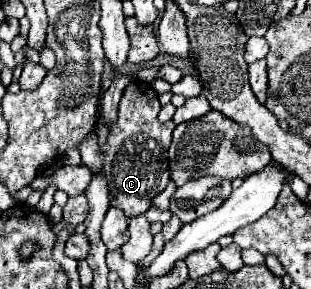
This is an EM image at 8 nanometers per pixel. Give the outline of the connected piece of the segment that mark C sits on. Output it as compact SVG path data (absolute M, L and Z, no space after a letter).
M141 80L131 82L119 102L119 120L111 128L105 146L97 144L95 131L77 147L82 162L93 172L102 172L109 180L111 206L121 208L127 218L143 214L151 206L151 198L159 194L169 182L169 160L167 150L171 144L173 122L161 124L157 114L161 104L155 90Z

